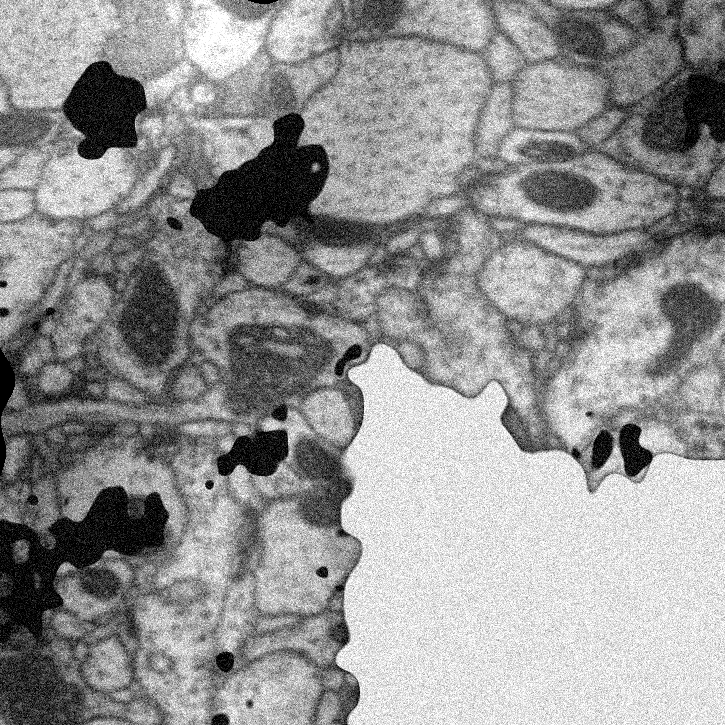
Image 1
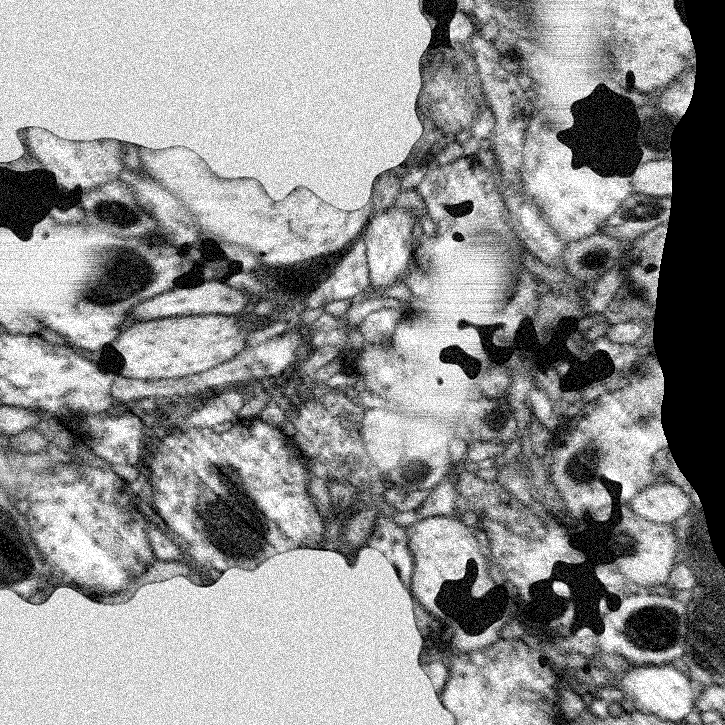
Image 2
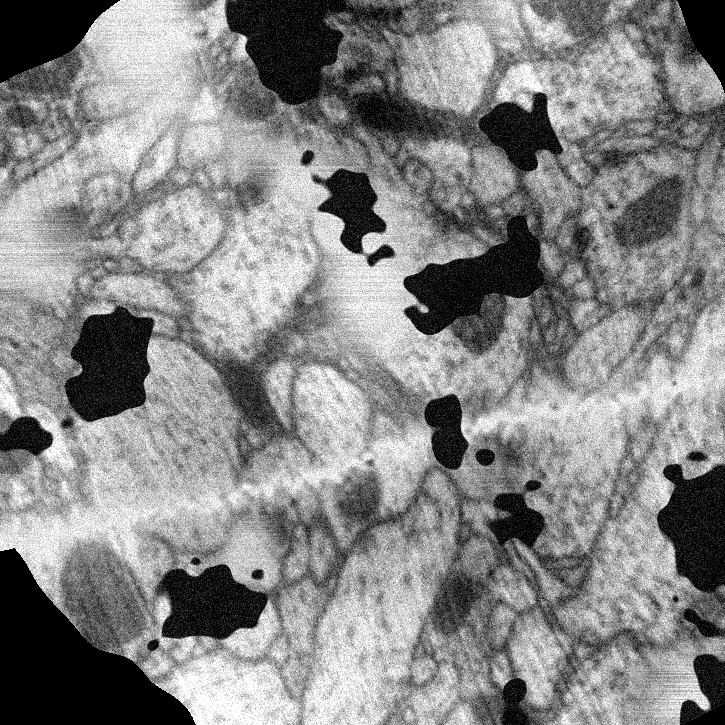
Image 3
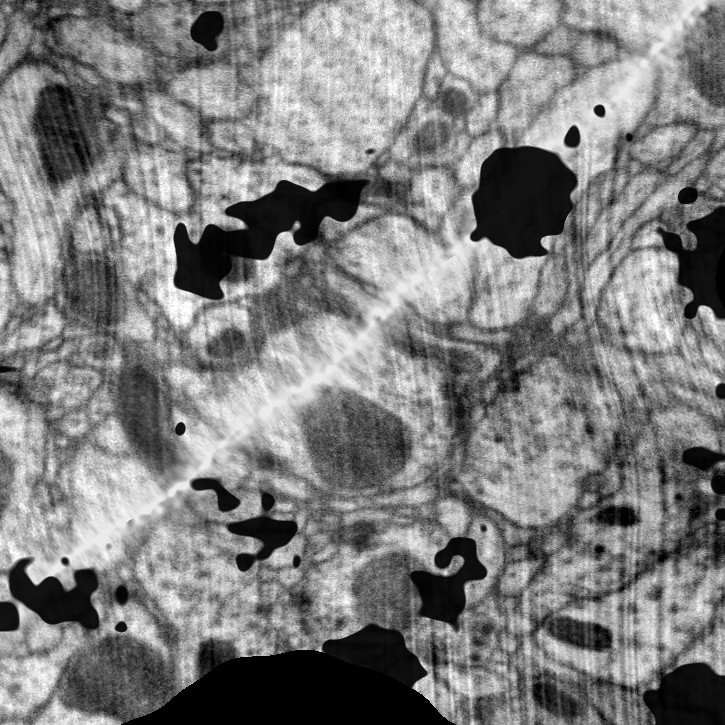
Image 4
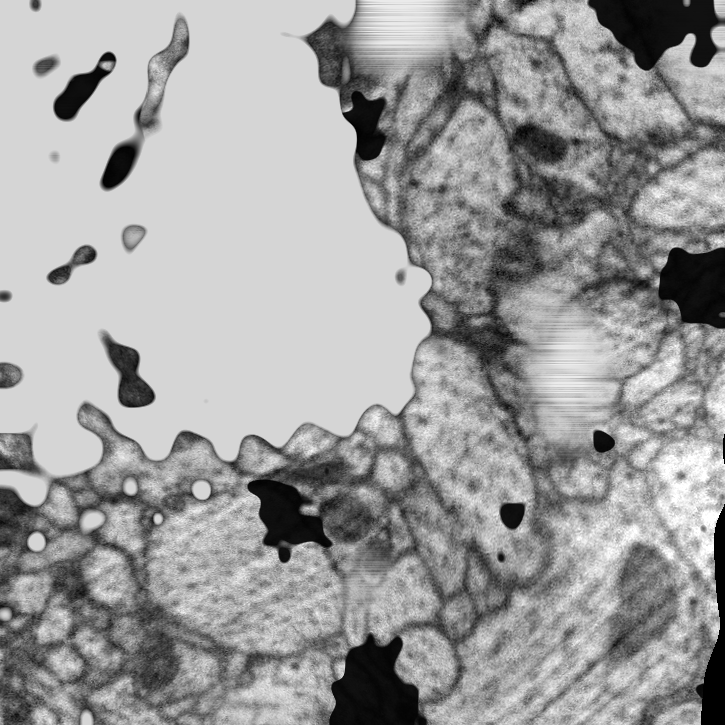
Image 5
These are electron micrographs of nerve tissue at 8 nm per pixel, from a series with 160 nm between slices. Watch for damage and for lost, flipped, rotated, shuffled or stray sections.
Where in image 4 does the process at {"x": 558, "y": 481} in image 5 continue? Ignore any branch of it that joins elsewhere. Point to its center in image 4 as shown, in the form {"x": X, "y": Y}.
{"x": 665, "y": 141}

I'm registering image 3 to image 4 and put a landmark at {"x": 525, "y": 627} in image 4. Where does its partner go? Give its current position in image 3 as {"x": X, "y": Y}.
{"x": 713, "y": 336}

